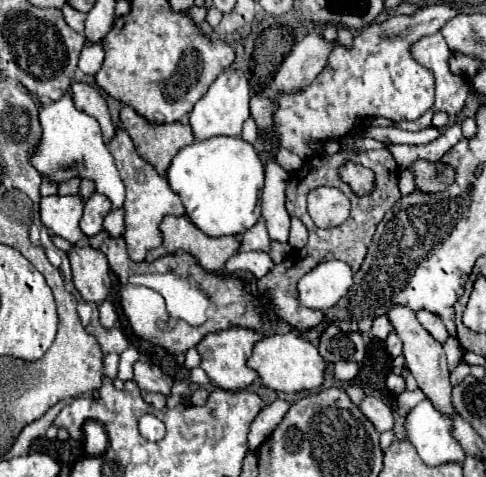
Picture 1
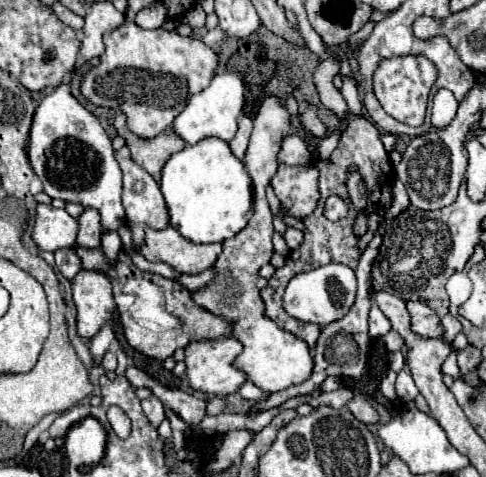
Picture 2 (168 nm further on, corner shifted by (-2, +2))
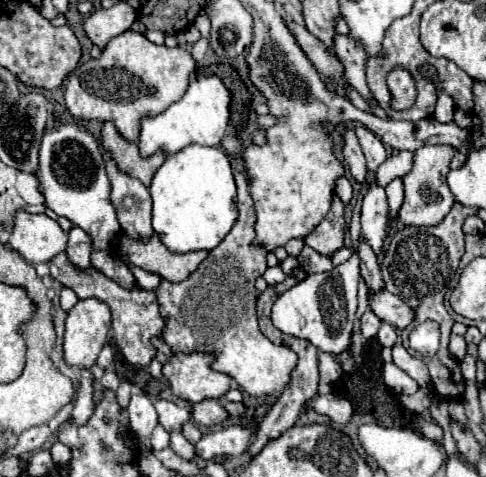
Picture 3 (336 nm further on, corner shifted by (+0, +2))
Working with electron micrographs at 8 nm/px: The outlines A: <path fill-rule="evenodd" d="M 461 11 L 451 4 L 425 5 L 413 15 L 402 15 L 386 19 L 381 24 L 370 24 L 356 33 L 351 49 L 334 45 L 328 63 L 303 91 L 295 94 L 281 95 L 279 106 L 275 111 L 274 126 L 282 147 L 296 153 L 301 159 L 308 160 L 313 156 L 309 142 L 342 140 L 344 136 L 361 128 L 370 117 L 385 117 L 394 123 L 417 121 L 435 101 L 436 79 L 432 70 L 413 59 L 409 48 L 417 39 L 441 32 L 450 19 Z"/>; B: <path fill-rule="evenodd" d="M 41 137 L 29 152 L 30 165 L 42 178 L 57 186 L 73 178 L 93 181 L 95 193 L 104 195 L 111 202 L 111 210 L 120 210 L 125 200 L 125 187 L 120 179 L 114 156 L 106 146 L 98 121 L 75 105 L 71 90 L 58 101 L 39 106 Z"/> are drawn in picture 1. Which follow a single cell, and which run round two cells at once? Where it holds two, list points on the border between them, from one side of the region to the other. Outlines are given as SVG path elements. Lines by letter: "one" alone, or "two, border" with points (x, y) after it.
A: one
B: one

